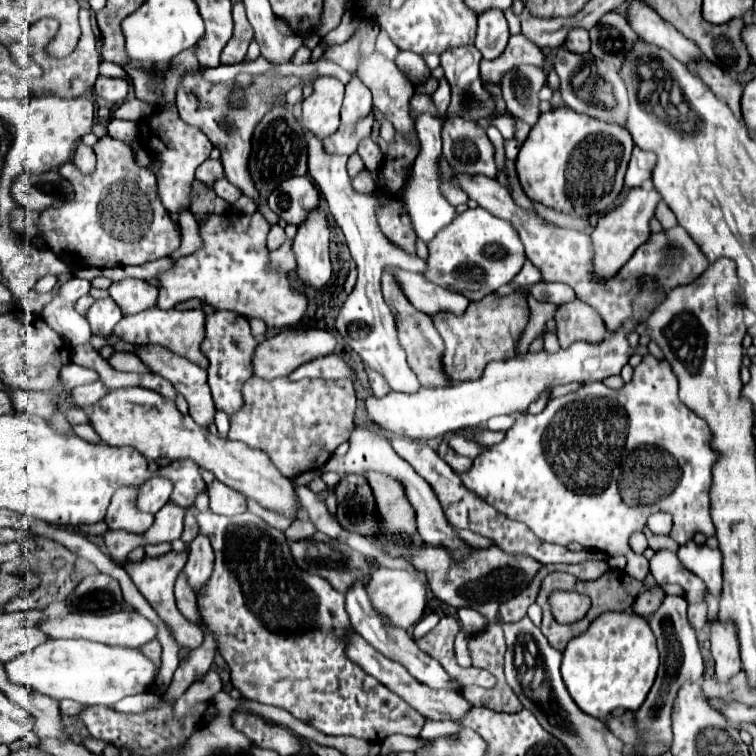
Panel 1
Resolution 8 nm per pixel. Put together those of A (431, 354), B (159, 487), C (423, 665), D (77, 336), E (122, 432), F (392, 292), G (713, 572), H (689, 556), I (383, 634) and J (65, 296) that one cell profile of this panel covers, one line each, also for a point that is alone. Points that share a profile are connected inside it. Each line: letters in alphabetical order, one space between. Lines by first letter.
A F
B
C I
D J
E
G H

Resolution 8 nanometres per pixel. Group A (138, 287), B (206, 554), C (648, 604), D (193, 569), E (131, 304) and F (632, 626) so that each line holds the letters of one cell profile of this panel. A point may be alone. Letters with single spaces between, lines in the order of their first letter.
A E
B D
C
F

